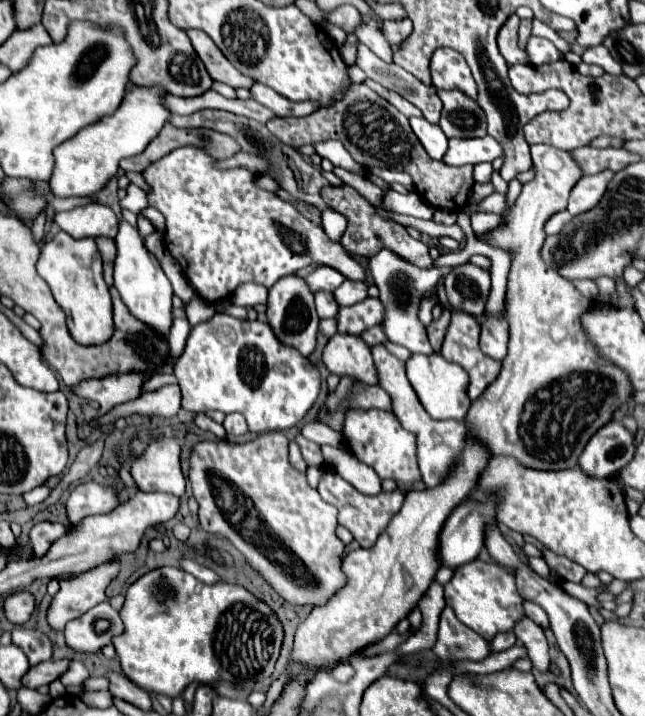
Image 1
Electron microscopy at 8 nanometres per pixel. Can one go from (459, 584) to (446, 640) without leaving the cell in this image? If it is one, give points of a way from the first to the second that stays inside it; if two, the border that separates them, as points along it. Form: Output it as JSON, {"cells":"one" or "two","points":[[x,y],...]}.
{"cells":"two","points":[[446,605],[453,609],[458,621],[461,621],[465,626],[473,630],[474,633],[489,641]]}

